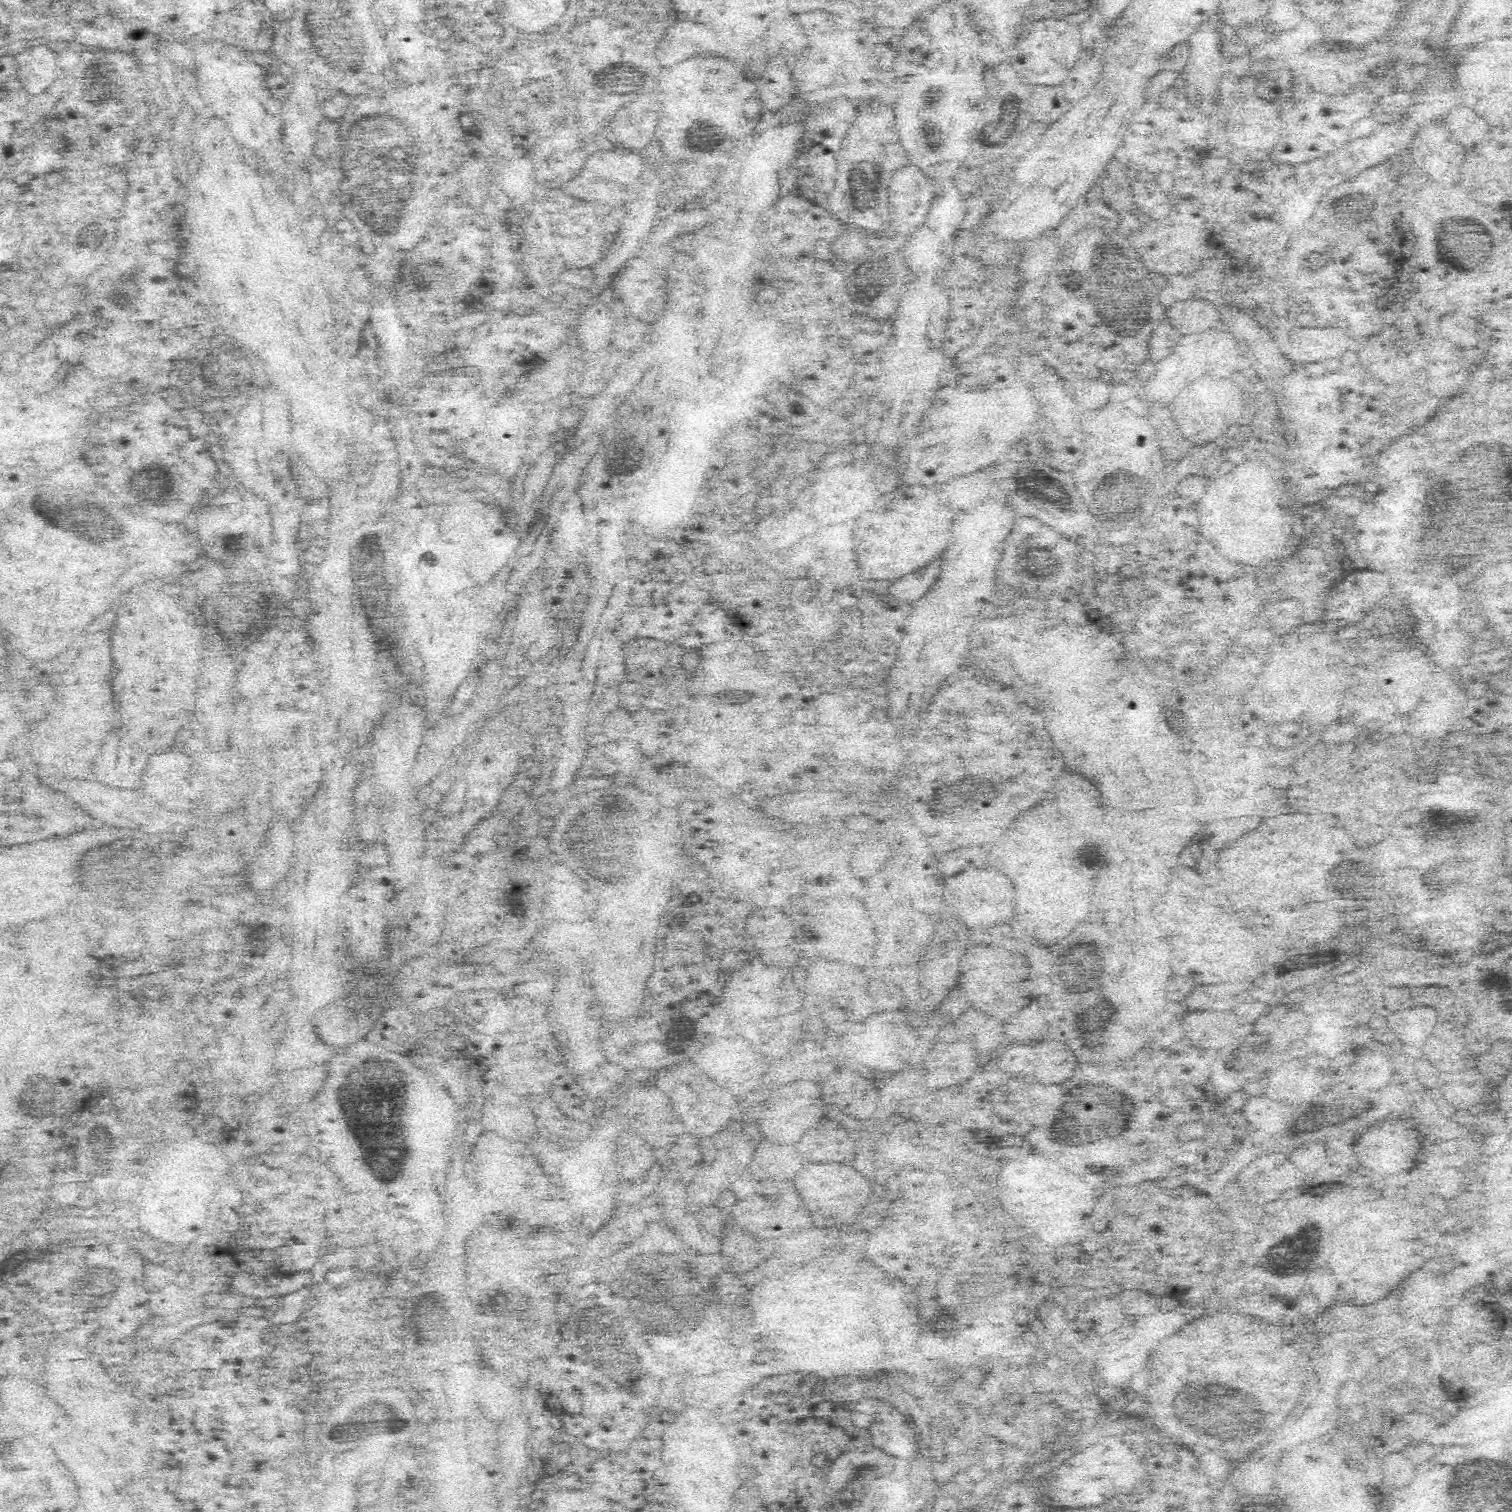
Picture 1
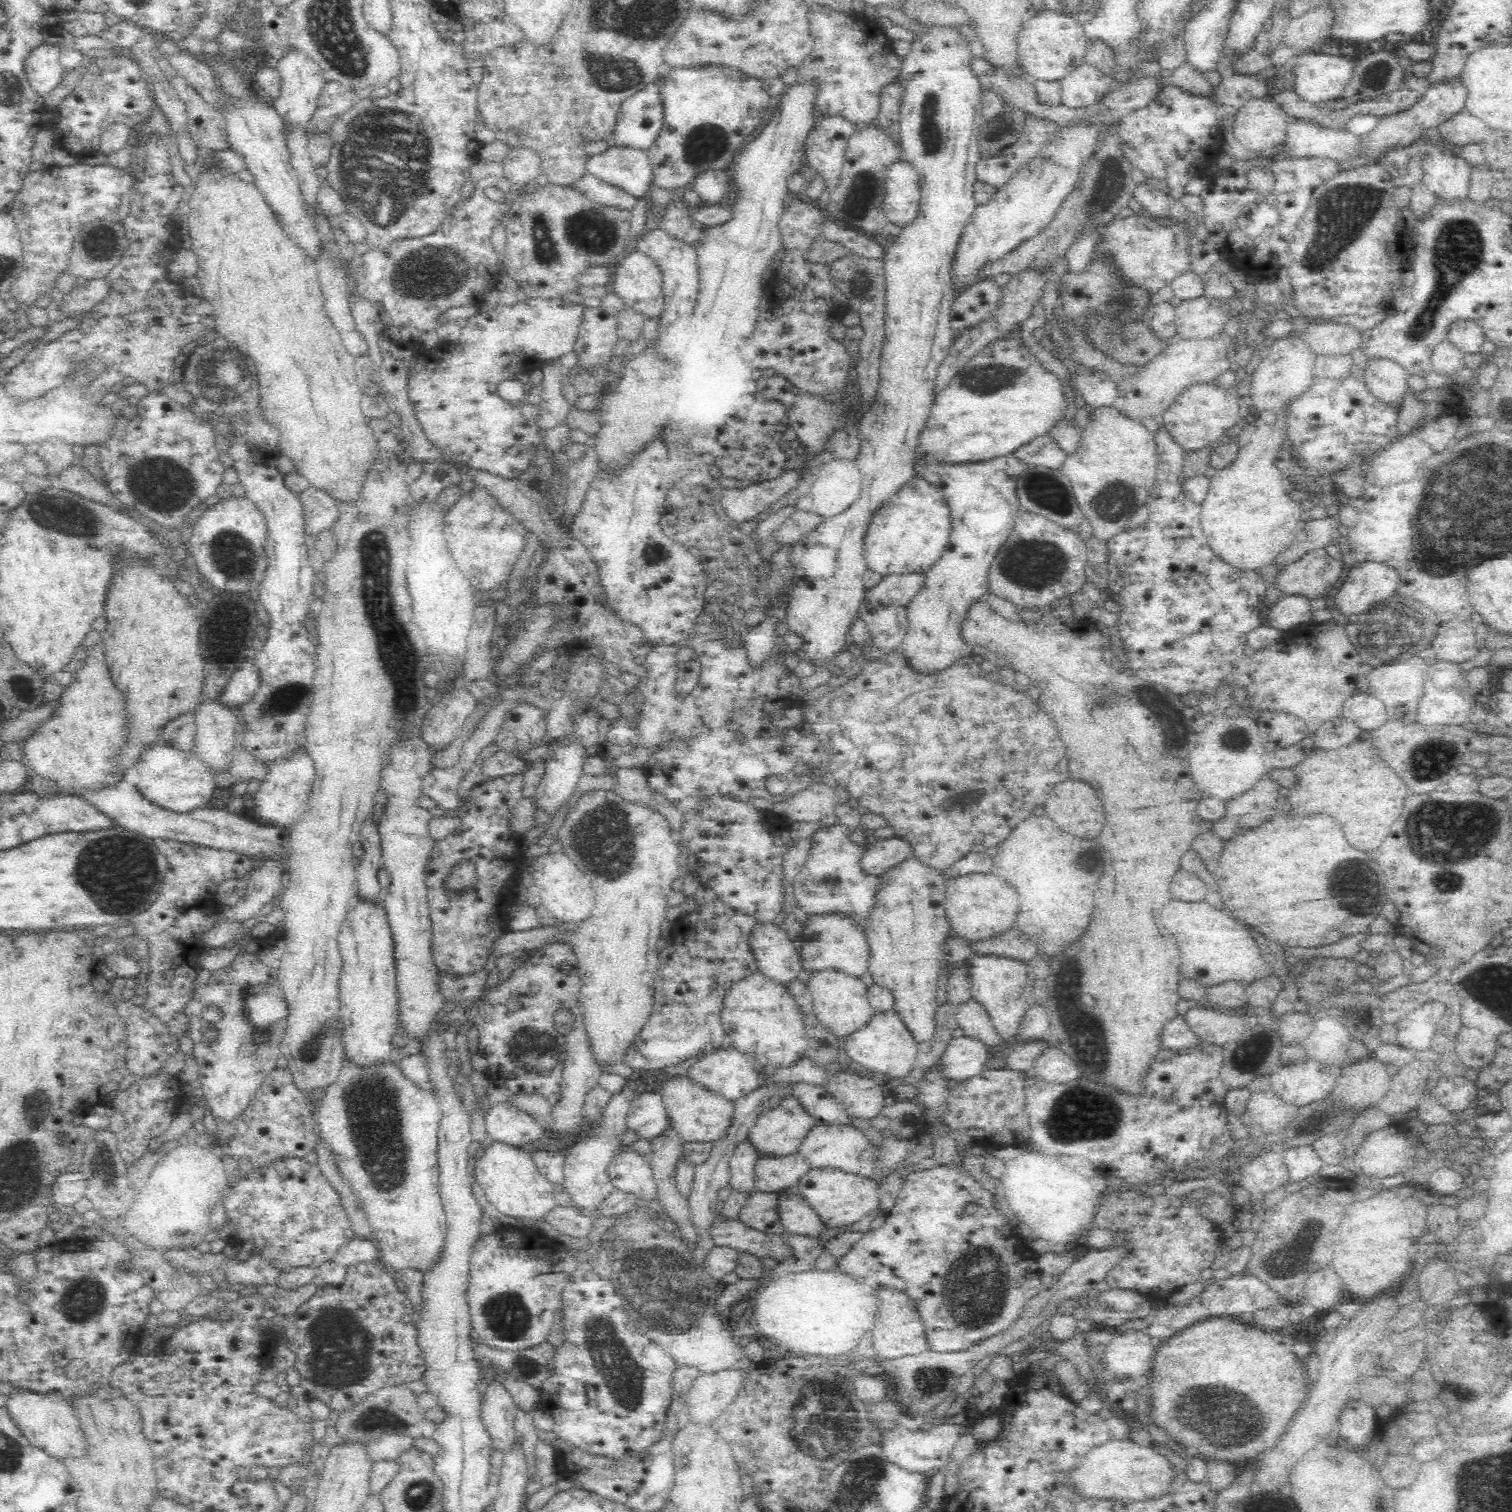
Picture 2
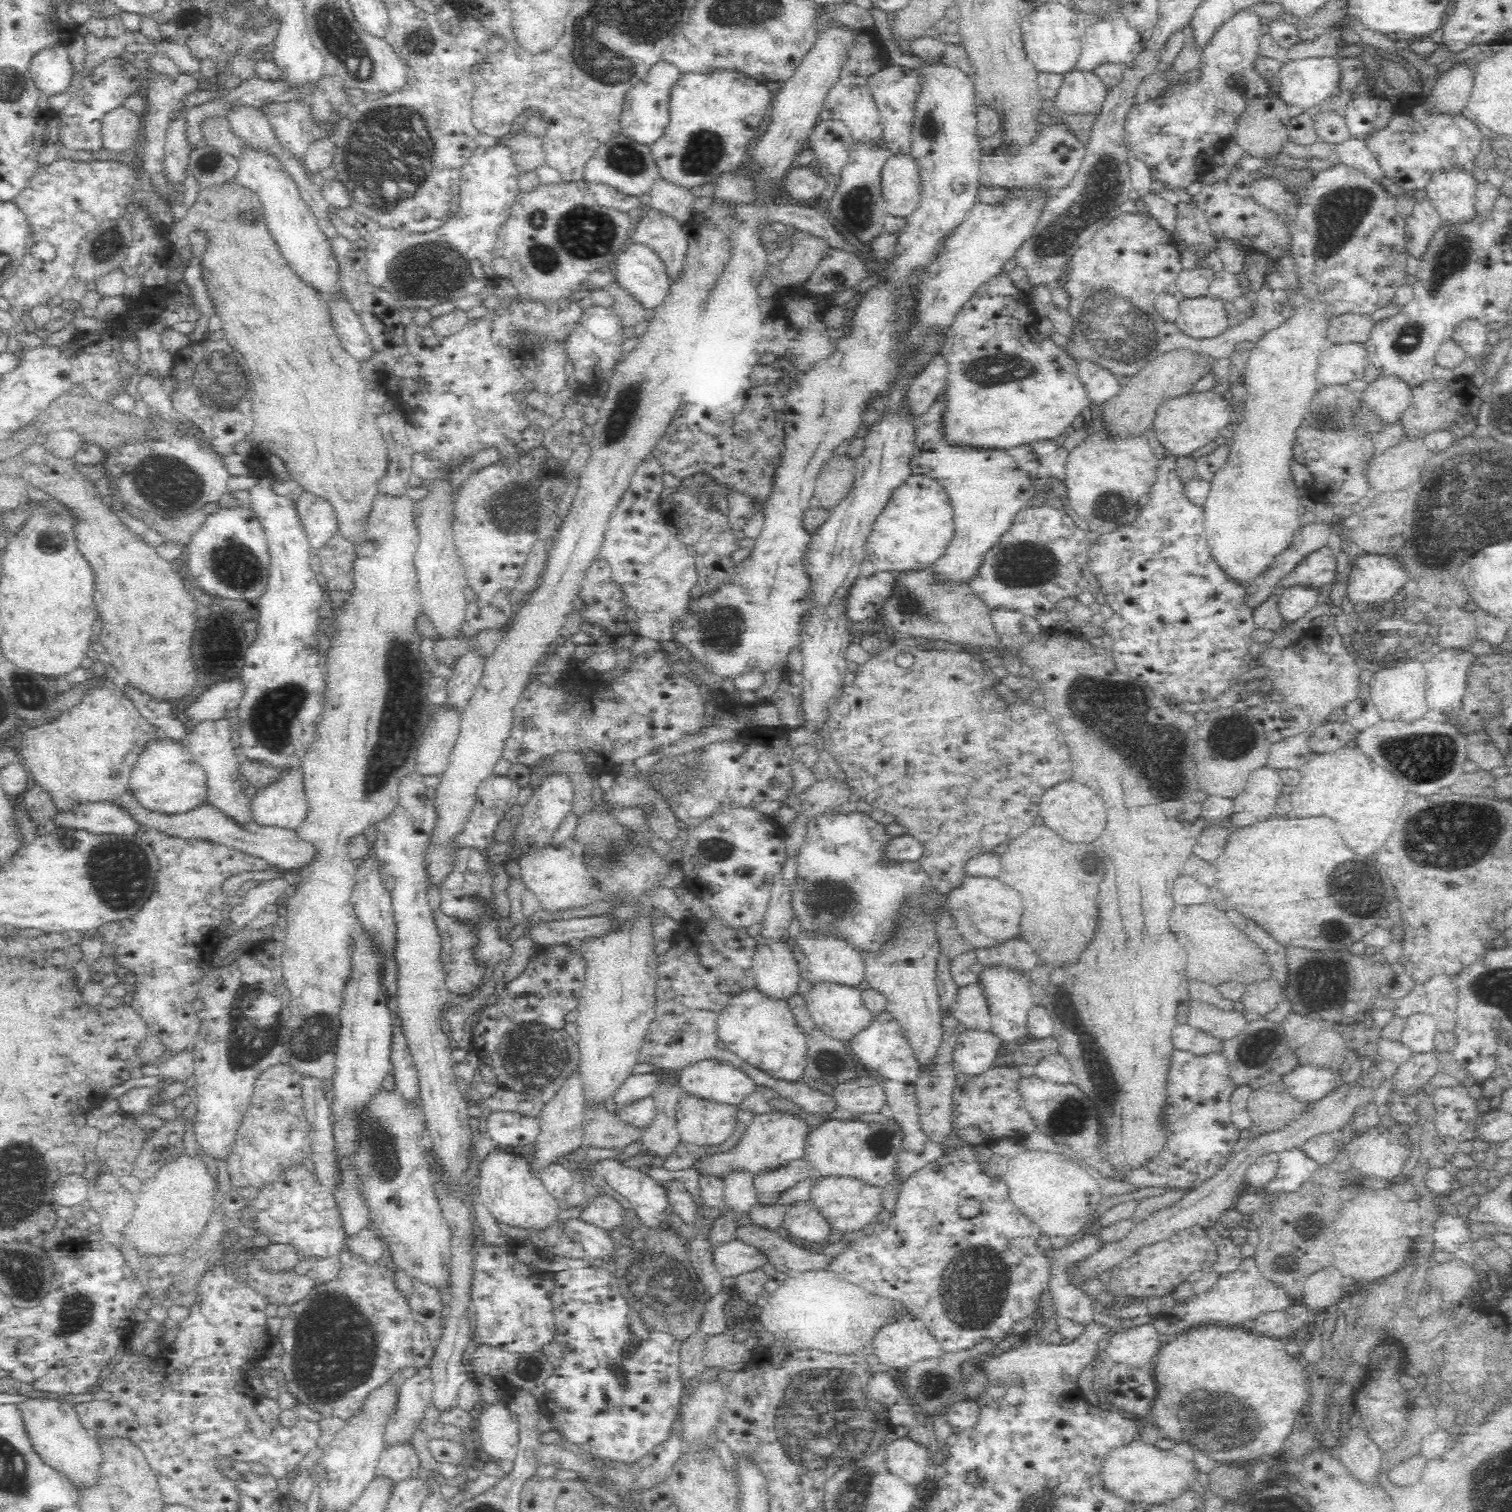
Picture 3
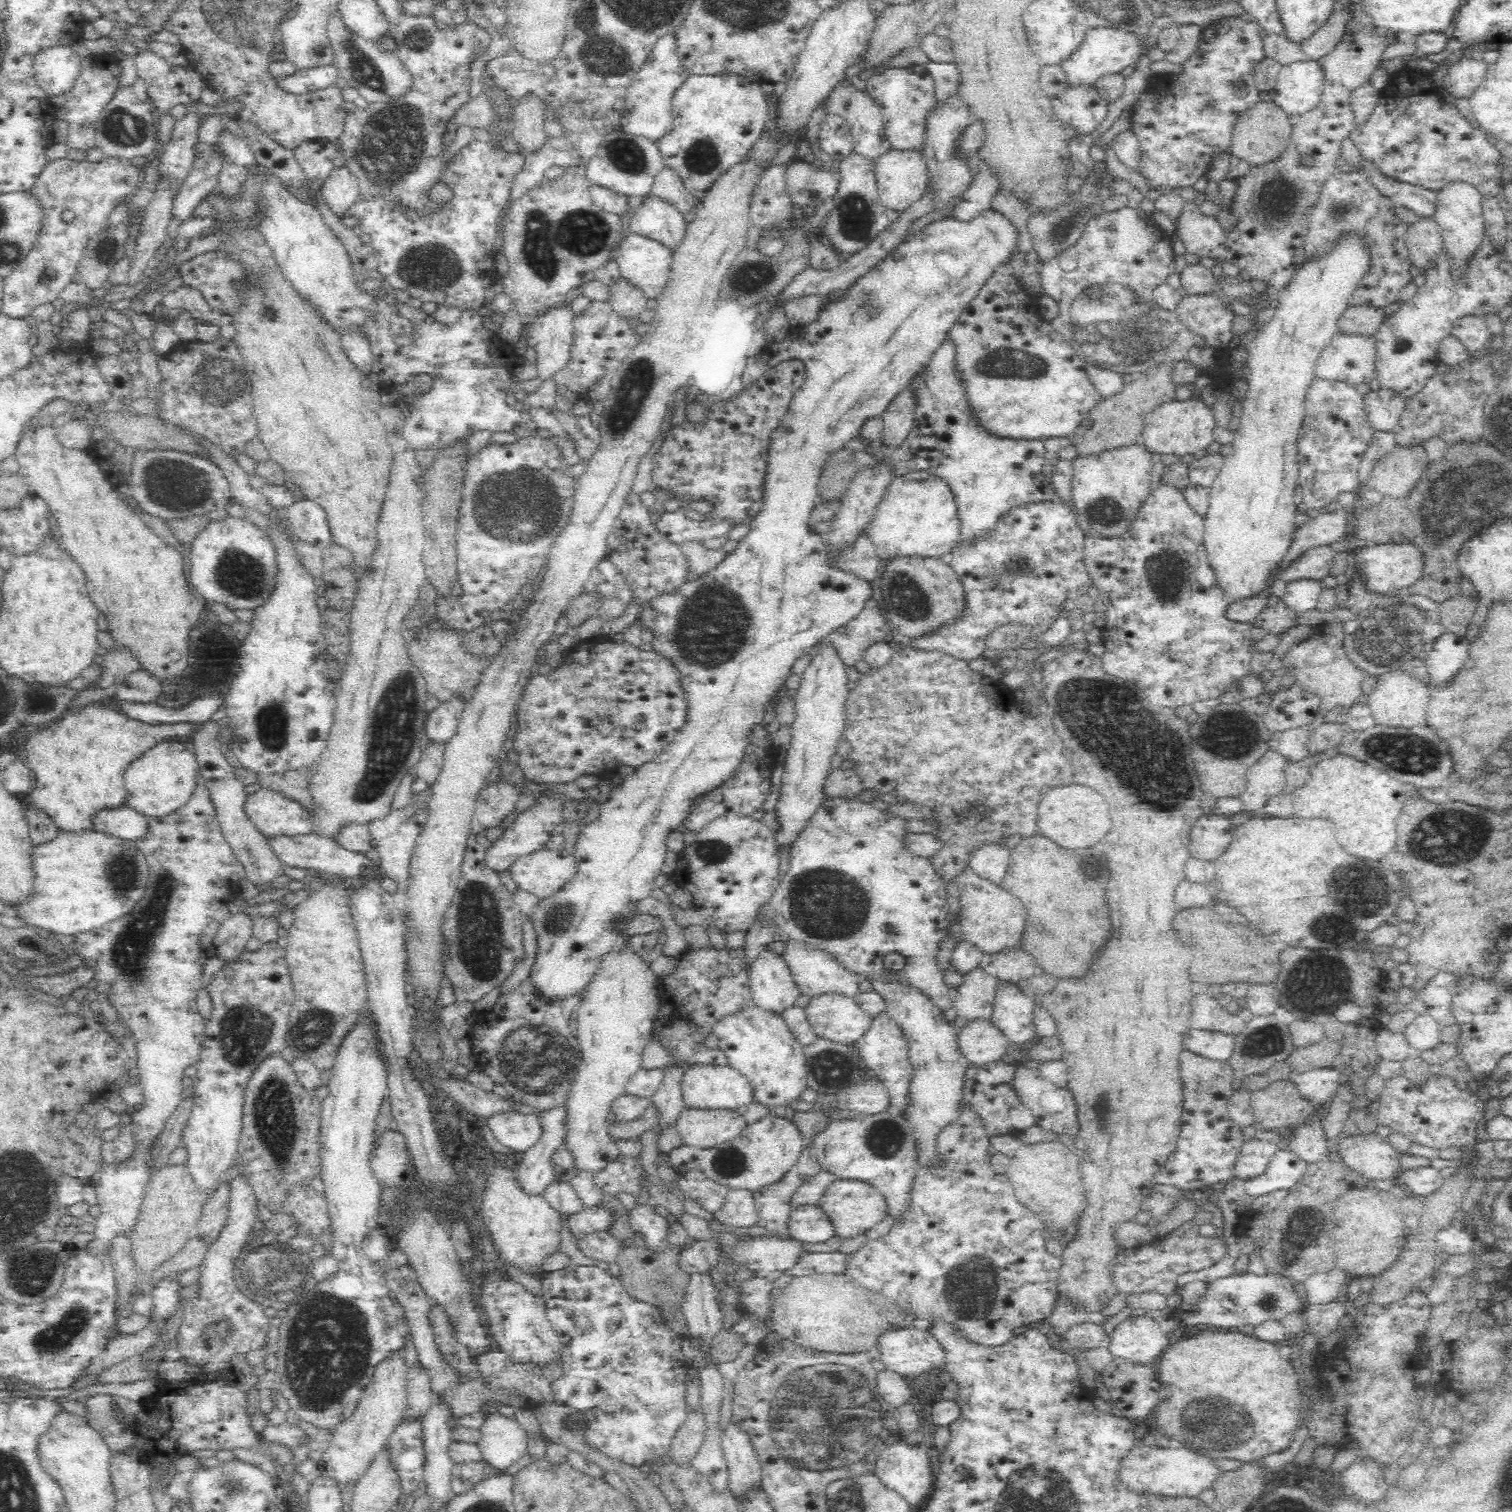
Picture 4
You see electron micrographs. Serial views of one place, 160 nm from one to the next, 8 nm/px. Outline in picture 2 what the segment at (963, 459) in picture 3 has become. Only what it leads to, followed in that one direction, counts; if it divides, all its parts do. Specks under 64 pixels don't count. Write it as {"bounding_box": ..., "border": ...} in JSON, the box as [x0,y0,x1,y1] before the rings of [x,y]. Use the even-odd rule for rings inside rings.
{"bounding_box":[899,455,1024,679],"border":[[[1006,455],[960,467],[943,466],[942,463],[918,463],[914,467],[919,477],[925,478],[942,493],[947,500],[952,519],[948,544],[950,548],[946,548],[942,557],[930,567],[930,570],[927,570],[925,587],[906,606],[907,629],[899,650],[902,651],[902,658],[906,659],[910,671],[920,679],[932,674],[941,674],[942,671],[958,663],[960,659],[975,655],[975,647],[964,640],[961,632],[973,606],[984,601],[990,594],[991,564],[1012,534],[1017,516],[1022,511],[1018,505],[1018,497],[1014,493],[1014,480],[1024,465],[1012,455]]]}

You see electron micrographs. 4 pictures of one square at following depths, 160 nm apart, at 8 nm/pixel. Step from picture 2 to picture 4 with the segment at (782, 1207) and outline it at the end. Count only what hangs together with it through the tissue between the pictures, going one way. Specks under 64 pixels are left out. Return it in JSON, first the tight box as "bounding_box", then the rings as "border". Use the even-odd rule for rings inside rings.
{"bounding_box":[786,1204,835,1244],"border":[[[801,1204],[786,1218],[788,1237],[800,1244],[824,1243],[833,1238],[835,1229],[826,1213],[817,1205]]]}

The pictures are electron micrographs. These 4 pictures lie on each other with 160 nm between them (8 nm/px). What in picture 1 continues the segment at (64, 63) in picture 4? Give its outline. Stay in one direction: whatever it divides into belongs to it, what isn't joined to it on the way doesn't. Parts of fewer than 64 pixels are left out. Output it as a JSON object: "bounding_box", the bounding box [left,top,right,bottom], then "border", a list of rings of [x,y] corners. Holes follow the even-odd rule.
{"bounding_box":[15,45,57,96],"border":[[[38,45],[15,54],[16,78],[29,95],[36,96],[55,84],[57,53],[53,46]]]}

